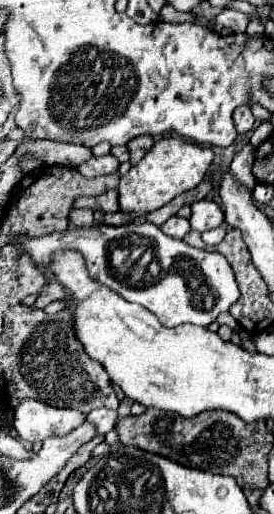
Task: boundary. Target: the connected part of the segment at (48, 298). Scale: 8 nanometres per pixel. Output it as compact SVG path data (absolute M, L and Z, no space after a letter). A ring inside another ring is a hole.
M50 276L50 284L46 286L46 290L42 290L34 302L34 308L44 308L46 304L54 302L54 300L60 300L66 296L66 290L62 290L62 286L58 286L58 282L54 282L54 278Z

